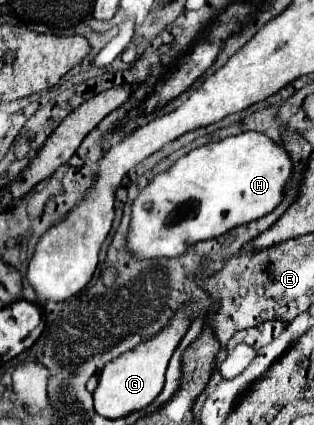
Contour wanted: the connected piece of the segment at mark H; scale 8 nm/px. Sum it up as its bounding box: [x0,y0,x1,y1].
[128,131,294,259]

